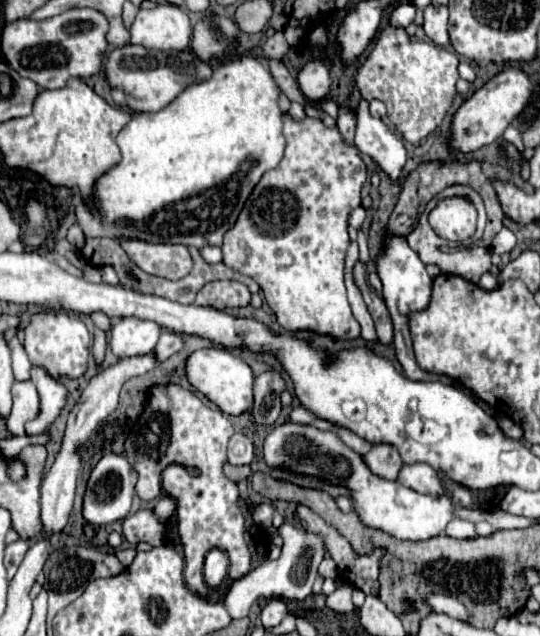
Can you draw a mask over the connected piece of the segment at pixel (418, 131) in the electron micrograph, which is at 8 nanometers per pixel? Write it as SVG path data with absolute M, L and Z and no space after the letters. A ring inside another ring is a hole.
M386 27L372 53L360 65L356 87L364 99L380 99L388 109L388 119L410 143L430 135L446 117L454 97L458 75L458 55L436 43L414 41L404 29Z

